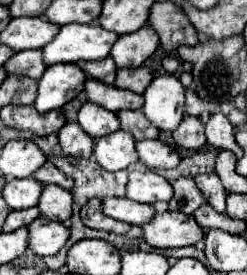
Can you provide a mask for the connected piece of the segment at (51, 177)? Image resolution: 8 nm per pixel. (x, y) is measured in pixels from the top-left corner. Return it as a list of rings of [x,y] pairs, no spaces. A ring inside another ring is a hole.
[[[45,162],[45,164],[33,174],[33,178],[37,178],[37,180],[43,182],[43,184],[57,184],[57,186],[63,186],[63,188],[67,188],[67,190],[73,188],[73,178],[65,176],[53,162]]]

